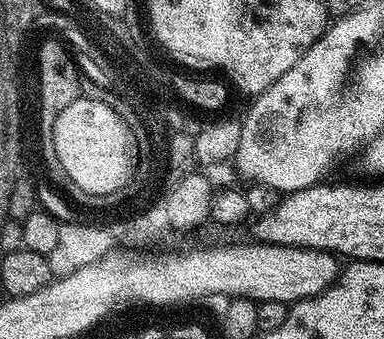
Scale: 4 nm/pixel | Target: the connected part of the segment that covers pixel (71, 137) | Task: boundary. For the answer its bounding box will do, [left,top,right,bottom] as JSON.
[52,97,136,195]

